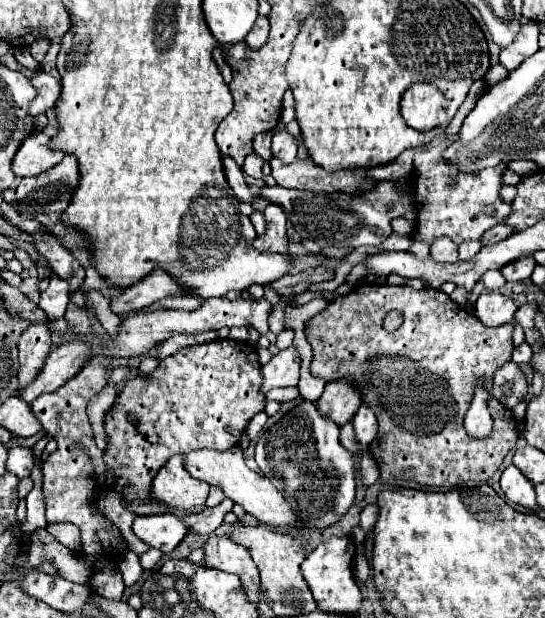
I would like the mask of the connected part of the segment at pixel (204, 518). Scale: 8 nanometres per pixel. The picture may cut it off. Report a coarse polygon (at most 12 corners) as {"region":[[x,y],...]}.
{"region":[[229,498],[217,508],[185,516],[189,532],[211,534],[223,524],[233,502]]}

